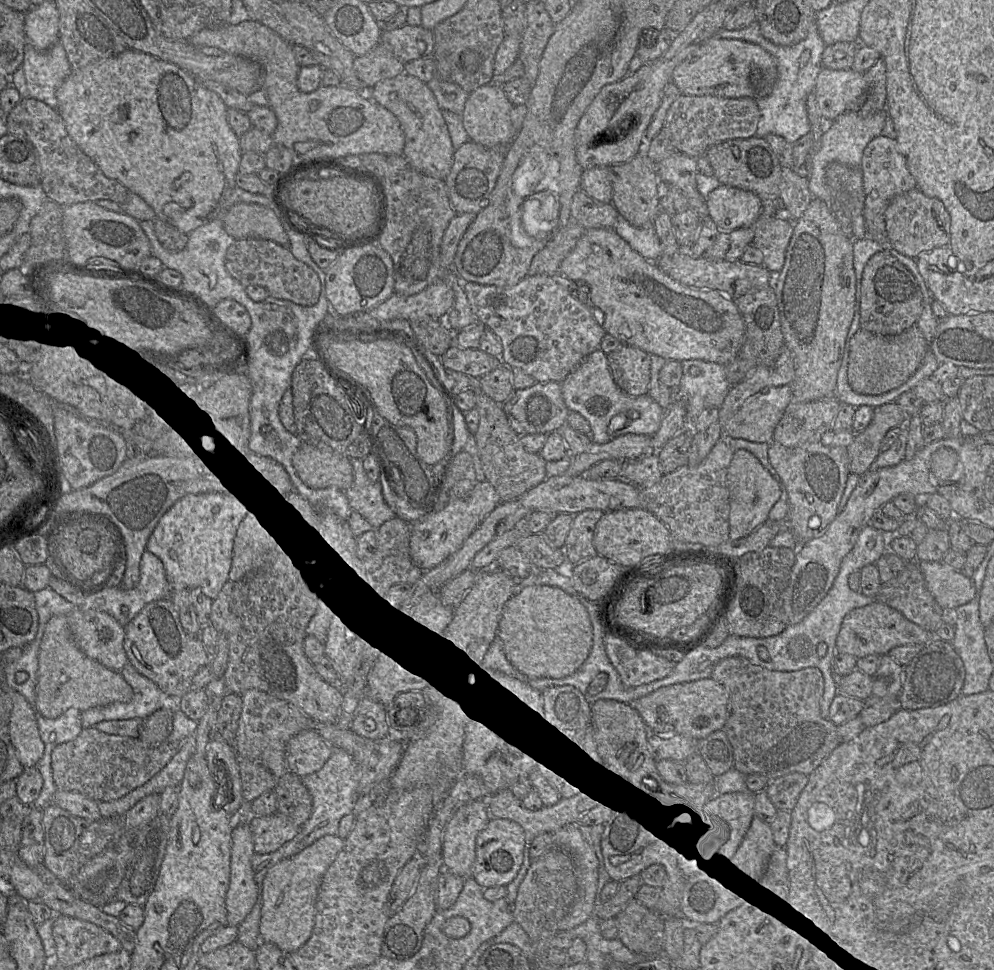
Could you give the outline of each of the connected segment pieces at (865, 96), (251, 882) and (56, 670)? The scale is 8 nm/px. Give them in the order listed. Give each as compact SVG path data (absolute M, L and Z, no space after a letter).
M879 58L863 75L865 88L851 110L861 117L869 117L886 110L886 65L883 58Z
M239 823L232 832L230 885L226 894L228 926L238 927L258 900L259 888L252 868L254 855L250 825Z
M54 615L46 624L40 644L36 696L37 709L41 715L54 719L70 708L82 712L115 702L129 702L133 690L119 672L89 658L79 649L72 637L66 615Z

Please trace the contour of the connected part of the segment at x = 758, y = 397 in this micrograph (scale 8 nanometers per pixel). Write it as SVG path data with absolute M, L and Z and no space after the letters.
M791 385L764 389L749 398L723 427L723 437L750 442L773 442L774 430L792 400Z

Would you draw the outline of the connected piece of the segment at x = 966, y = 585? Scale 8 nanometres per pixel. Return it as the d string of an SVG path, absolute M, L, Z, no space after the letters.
M918 561L926 586L941 608L957 608L973 599L975 585L960 570L943 561Z

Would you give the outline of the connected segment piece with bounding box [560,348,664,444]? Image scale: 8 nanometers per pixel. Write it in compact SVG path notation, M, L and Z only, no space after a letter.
M600 348L589 354L560 384L562 397L567 408L570 411L578 412L589 422L592 431L591 440L594 443L605 444L625 434L653 436L660 428L664 409L648 394L638 397L626 394L615 383L607 354Z

